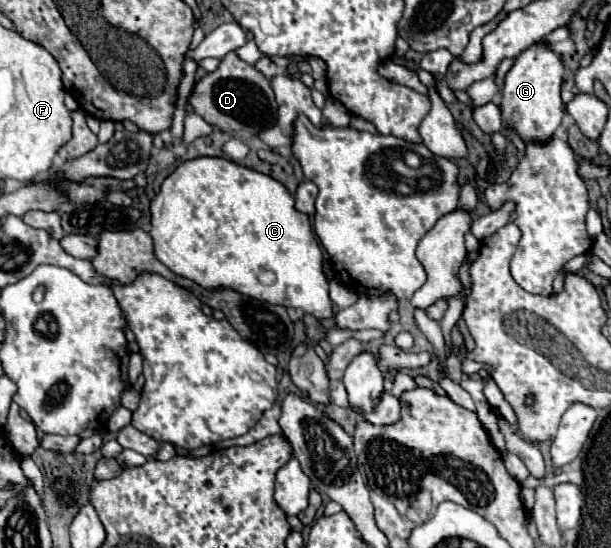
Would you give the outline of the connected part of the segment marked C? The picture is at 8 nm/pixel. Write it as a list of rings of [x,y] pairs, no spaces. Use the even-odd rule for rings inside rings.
[[[197,157],[197,159],[189,159],[185,163],[181,163],[171,175],[167,175],[167,179],[163,181],[161,185],[161,191],[155,195],[155,199],[151,201],[151,237],[153,237],[153,247],[155,247],[155,257],[165,265],[169,267],[175,275],[179,277],[185,277],[185,279],[191,279],[195,281],[197,285],[209,289],[209,291],[221,291],[221,289],[233,289],[241,295],[247,295],[251,299],[257,299],[257,301],[267,301],[271,305],[283,305],[283,307],[293,307],[293,309],[305,309],[307,313],[323,319],[323,317],[333,317],[333,309],[331,309],[331,299],[329,299],[329,285],[325,281],[325,275],[321,271],[321,261],[323,261],[323,253],[321,253],[321,247],[313,235],[313,229],[311,229],[311,221],[305,213],[297,211],[295,209],[295,197],[287,191],[287,187],[273,179],[271,175],[265,175],[265,173],[259,173],[255,169],[249,169],[249,167],[243,167],[243,165],[237,165],[229,159],[223,159],[223,157]],[[259,271],[273,271],[275,273],[275,283],[271,285],[261,285],[257,281],[257,275]]]

